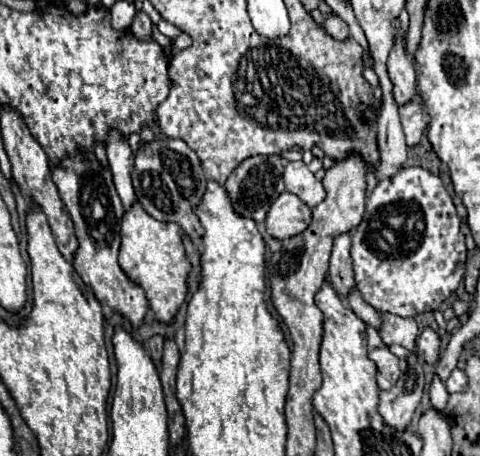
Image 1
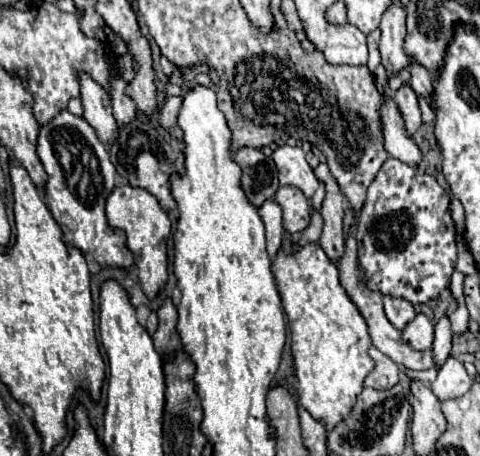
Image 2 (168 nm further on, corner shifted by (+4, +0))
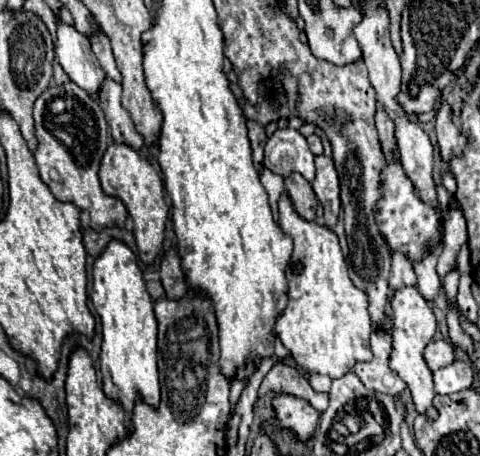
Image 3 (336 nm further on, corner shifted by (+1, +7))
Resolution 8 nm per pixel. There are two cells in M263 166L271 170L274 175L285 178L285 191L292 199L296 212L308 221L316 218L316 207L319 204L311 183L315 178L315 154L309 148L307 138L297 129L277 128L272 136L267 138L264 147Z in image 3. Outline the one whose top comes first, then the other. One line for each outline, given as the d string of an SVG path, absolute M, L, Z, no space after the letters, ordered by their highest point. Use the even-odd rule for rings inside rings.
M277 128L267 138L263 166L284 178L294 172L299 172L311 183L315 178L315 154L311 152L307 138L294 128Z
M294 172L285 178L285 191L292 199L294 208L301 218L314 221L319 201L317 201L311 182L305 180L299 172Z

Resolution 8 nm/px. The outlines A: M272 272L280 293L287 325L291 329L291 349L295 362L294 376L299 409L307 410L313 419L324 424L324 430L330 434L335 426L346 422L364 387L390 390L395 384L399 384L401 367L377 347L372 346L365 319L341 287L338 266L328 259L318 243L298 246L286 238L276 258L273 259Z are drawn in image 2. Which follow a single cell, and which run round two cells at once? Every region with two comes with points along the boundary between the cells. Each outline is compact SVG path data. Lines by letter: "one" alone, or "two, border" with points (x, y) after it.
A: two, border (371, 345), (367, 354), (374, 366), (365, 377), (364, 386)

